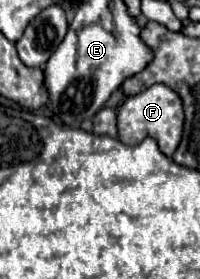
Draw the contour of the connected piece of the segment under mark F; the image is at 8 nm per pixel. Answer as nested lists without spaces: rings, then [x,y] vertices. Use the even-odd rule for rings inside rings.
[[[154,84],[152,88],[126,98],[118,108],[118,140],[128,146],[140,144],[146,136],[152,136],[158,142],[158,148],[166,156],[172,156],[182,138],[182,126],[184,126],[184,112],[180,96],[164,84]]]

